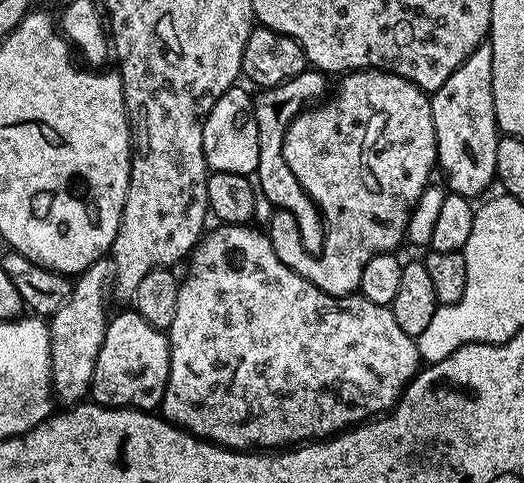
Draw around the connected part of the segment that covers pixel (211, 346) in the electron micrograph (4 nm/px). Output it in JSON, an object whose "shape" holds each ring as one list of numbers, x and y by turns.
{"shape":[[218,225,207,230,198,240,198,246,189,256,190,272,178,284,176,297,176,318,172,321,168,338,170,341,170,368,168,381,162,394,160,414,163,419,192,435,205,439,207,443,216,443,219,447,229,447,231,451,254,451,255,449,289,449,295,445,320,439,329,439,351,427,358,426,377,416,385,415,393,408,414,380,420,370,418,345,415,336,404,333,396,325,396,317,389,307,372,305,372,301,357,293,353,295,329,295,324,293,312,281,300,277,276,253,270,244,269,234,253,231,250,225]]}

